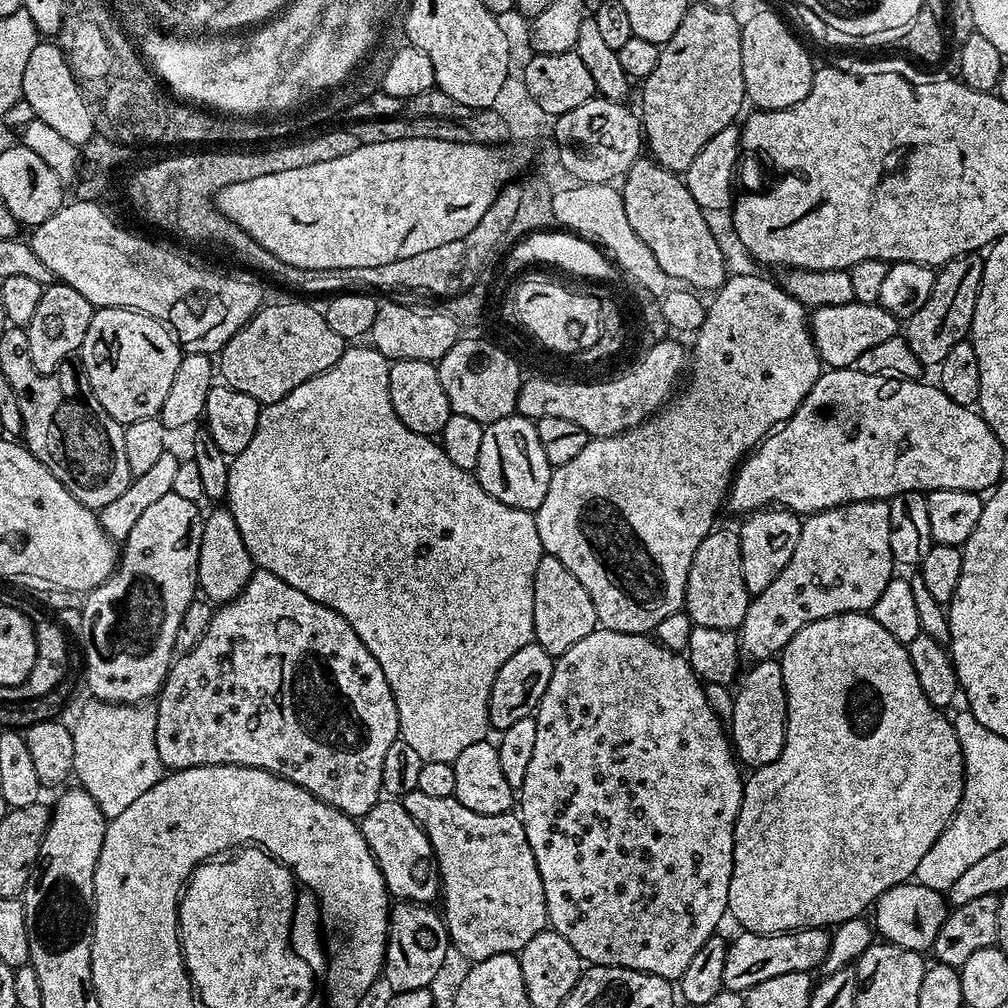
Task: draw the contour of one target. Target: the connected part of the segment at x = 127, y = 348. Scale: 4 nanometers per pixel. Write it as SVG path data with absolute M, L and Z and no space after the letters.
M97 308L92 313L92 321L86 330L86 338L78 353L78 360L84 363L82 376L87 387L92 389L98 402L119 424L130 425L142 418L153 418L159 413L166 394L178 374L178 362L182 349L175 336L159 320L132 308Z

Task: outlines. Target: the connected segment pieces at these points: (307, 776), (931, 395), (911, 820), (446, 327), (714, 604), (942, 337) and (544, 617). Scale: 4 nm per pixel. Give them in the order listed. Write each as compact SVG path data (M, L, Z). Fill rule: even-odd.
M256 568L244 589L227 604L219 605L215 611L216 613L209 618L200 641L185 656L180 654L173 659L172 669L168 672L154 704L158 758L164 763L165 769L175 770L211 764L261 768L263 772L273 772L283 780L302 786L322 802L337 808L339 812L345 812L353 818L363 818L382 798L382 762L386 759L391 744L400 735L398 706L394 702L390 682L386 682L382 666L378 666L378 658L374 658L374 654L366 650L362 638L354 634L350 622L346 622L342 614L314 602L314 598L306 598L302 590L294 590L294 586L282 582L278 574L270 574L265 568Z
M856 367L833 368L821 371L820 377L814 382L810 394L798 406L798 410L788 420L785 420L779 428L764 437L747 456L744 457L741 465L736 470L736 475L732 477L732 487L729 488L726 497L726 508L739 514L757 512L759 508L769 506L779 506L789 508L797 514L811 514L830 510L834 506L843 504L853 504L863 500L891 500L892 497L903 492L937 492L938 490L966 490L967 492L987 493L1000 483L1004 472L1005 448L1000 445L998 438L994 434L983 416L975 407L967 404L959 404L950 398L935 383L924 384L920 380L901 380L886 383L885 377L862 374Z
M843 612L830 618L822 618L818 622L810 622L806 626L802 626L802 630L798 630L798 634L794 634L794 638L790 638L790 642L784 647L784 651L779 653L778 659L782 670L786 702L788 703L788 725L784 735L784 745L782 746L782 754L778 754L778 758L774 762L763 764L751 773L752 777L747 777L744 780L744 797L742 798L742 806L740 807L740 813L736 819L736 829L734 830L734 862L732 863L732 873L730 874L730 890L728 891L728 912L730 916L733 916L741 924L739 927L743 931L758 932L761 936L775 936L777 932L794 932L802 928L827 929L829 926L841 924L855 916L863 917L865 915L864 911L867 908L869 911L883 892L899 884L911 881L915 877L918 870L918 862L922 862L922 857L928 853L930 846L934 846L934 842L938 842L942 830L956 815L958 802L962 798L962 790L964 789L964 759L962 758L962 750L956 737L953 721L949 717L947 720L944 717L947 715L941 709L934 707L926 698L926 694L922 694L922 686L918 686L918 674L914 674L914 666L910 662L910 654L907 647L899 644L894 638L894 634L890 634L890 630L882 630L882 626L878 626L878 622L871 614Z
M381 303L376 310L374 326L370 333L371 347L377 348L389 361L398 360L431 360L438 362L454 346L461 335L461 325L447 311L439 312L436 308L411 308L408 304L384 304Z
M717 527L694 550L694 562L690 562L690 574L686 578L683 611L688 612L691 623L698 627L713 628L718 631L731 632L739 629L746 618L750 593L746 590L746 582L742 574L742 550L740 549L740 533L728 528Z
M969 254L946 262L936 272L934 290L926 298L926 306L906 320L906 339L910 350L920 359L921 365L939 366L942 358L950 354L953 346L958 346L972 331L974 306L978 302L978 290L984 273L984 256Z
M545 554L534 570L534 640L551 656L566 654L574 642L586 638L598 626L594 602L586 594L586 586L558 562L558 558Z

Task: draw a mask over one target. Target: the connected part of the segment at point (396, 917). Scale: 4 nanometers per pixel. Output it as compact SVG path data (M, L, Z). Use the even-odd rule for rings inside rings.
M396 902L391 905L388 914L388 949L384 955L383 979L388 979L389 989L392 992L402 990L418 990L427 988L433 982L432 979L440 972L448 952L450 956L450 941L448 939L448 928L444 925L443 915L435 912L435 907L426 904L413 904L411 902Z

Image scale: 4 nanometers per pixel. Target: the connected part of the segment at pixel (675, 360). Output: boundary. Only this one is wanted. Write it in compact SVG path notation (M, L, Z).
M660 338L656 344L629 372L616 376L613 380L600 380L597 384L575 384L572 380L547 380L544 376L532 376L521 383L516 398L516 412L533 422L542 418L566 418L577 426L582 426L589 437L613 436L619 432L630 430L638 426L643 420L653 416L668 403L677 387L676 379L681 379L686 368L686 348L683 348L676 338Z

